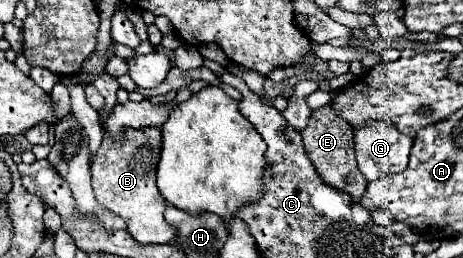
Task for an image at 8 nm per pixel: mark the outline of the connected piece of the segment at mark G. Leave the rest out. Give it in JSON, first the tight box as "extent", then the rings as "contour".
{"extent":[353,120,413,182],"contour":[[[369,120],[363,128],[355,128],[353,134],[355,134],[353,136],[355,158],[357,158],[361,174],[369,182],[379,180],[379,178],[389,176],[389,174],[399,174],[399,172],[403,172],[407,168],[411,146],[413,146],[413,138],[401,134],[395,124],[387,124],[385,120]]]}

